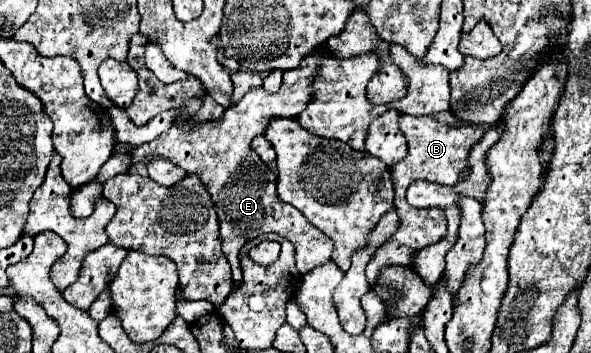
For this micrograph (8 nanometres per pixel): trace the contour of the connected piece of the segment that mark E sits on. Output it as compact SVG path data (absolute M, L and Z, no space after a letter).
M316 53L304 57L298 69L290 69L288 73L284 73L284 83L278 93L272 95L264 91L264 87L250 89L240 103L226 109L222 119L198 125L192 131L172 127L148 145L132 151L132 163L152 157L164 157L184 171L200 175L200 179L206 183L208 193L212 195L218 213L222 251L232 265L234 287L242 281L240 249L246 241L252 241L264 233L278 233L296 247L296 267L302 275L330 261L332 241L312 223L308 223L298 209L278 199L276 173L250 149L250 141L256 135L264 133L272 117L294 119L300 115L300 111L304 111L304 105L308 105L308 97L312 97L312 73L316 73Z

